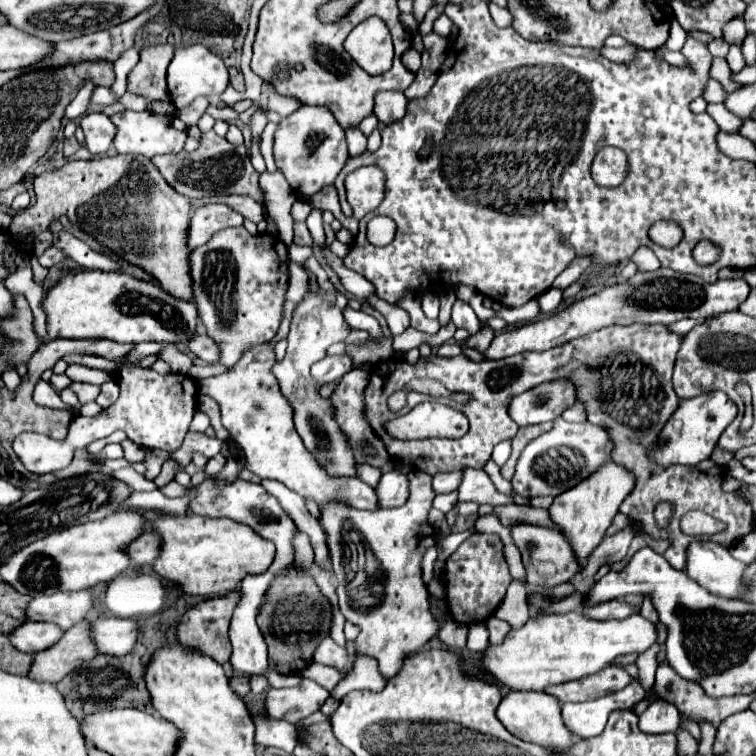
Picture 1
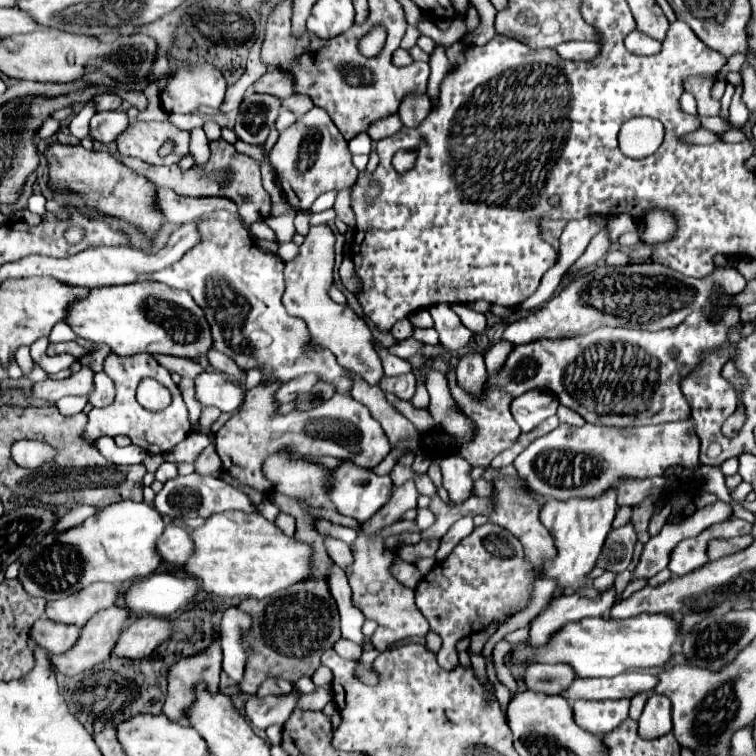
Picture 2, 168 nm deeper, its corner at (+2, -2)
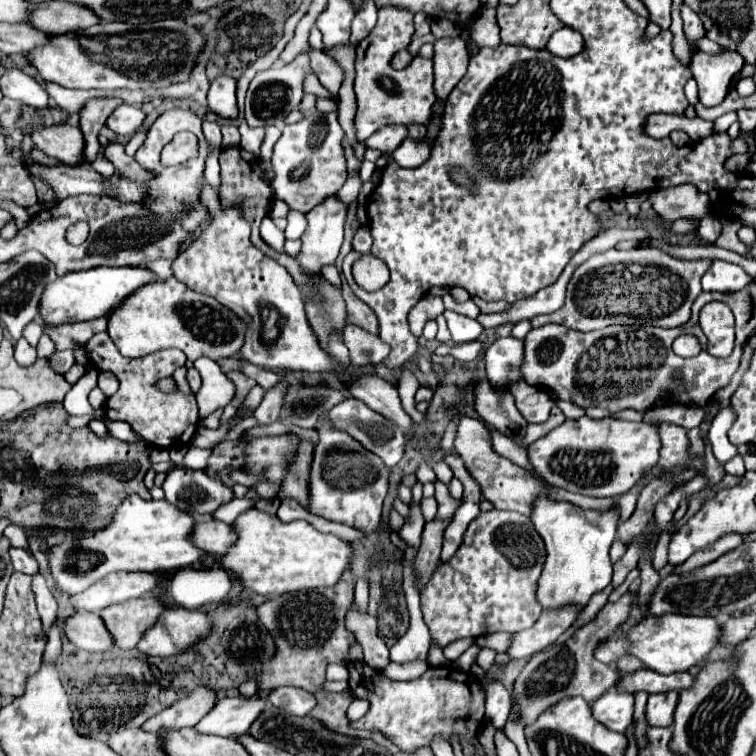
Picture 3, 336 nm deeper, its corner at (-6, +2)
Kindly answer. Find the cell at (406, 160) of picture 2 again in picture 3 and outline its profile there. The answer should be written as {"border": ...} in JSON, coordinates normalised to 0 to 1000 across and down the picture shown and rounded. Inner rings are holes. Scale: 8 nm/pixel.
{"border":[[[560,183],[557,188],[549,185],[533,185],[530,193],[517,204],[520,212],[533,220],[533,222],[552,222],[560,214],[565,214],[567,201],[570,201],[570,188],[565,188],[567,183]]]}

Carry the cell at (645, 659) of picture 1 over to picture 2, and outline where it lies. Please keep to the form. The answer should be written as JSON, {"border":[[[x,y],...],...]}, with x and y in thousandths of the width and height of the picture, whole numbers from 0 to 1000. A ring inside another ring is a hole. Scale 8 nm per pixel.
{"border":[[[843,918],[843,921],[835,926],[835,942],[832,942],[832,947],[835,947],[837,952],[845,952],[848,942],[851,942],[851,937],[853,937],[853,931],[856,931],[856,923],[858,923],[858,918]]]}

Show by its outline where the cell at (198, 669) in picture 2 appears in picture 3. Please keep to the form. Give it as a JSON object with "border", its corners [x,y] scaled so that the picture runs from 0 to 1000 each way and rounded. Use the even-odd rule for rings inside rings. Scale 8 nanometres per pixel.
{"border":[[[263,910],[263,913],[253,915],[247,923],[239,923],[237,929],[224,934],[221,939],[205,944],[205,950],[197,950],[187,960],[187,966],[213,974],[226,966],[258,960],[279,939],[284,926],[287,926],[287,921],[279,910]]]}

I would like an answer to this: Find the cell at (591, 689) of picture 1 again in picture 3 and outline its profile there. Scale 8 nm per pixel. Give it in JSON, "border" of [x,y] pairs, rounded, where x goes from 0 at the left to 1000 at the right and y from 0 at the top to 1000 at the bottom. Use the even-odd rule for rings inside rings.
{"border":[[[848,884],[837,892],[824,892],[816,910],[827,915],[843,915],[853,913],[858,918],[864,915],[885,915],[885,913],[909,913],[917,907],[917,894],[911,889],[896,889],[896,892],[872,892],[866,886]]]}

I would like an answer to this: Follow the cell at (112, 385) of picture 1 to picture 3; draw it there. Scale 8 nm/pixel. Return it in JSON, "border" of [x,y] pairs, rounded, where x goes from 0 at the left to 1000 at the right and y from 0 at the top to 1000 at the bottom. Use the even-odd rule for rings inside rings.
{"border":[[[131,492],[131,508],[128,508],[142,524],[149,524],[157,513],[157,503],[147,492]]]}

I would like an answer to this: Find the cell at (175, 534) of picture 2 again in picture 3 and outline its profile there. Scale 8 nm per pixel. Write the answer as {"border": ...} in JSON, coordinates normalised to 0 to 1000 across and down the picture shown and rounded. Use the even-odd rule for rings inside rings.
{"border":[[[271,688],[271,690],[261,690],[255,714],[263,725],[269,725],[279,733],[295,735],[313,717],[313,706],[311,706],[308,696],[303,696],[292,688]]]}

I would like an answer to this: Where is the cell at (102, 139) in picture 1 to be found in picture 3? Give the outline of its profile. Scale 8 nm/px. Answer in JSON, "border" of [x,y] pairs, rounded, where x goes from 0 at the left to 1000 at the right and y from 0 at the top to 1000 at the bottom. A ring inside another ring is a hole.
{"border":[[[160,138],[144,156],[142,156],[142,167],[152,175],[152,177],[168,177],[176,180],[184,167],[192,159],[192,148],[181,140],[171,140],[171,138]]]}

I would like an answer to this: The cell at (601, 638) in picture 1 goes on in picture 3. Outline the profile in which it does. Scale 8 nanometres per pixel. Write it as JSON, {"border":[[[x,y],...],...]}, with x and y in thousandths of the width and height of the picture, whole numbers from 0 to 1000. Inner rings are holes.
{"border":[[[877,812],[851,817],[829,841],[816,833],[803,849],[792,852],[787,870],[800,878],[813,878],[819,868],[837,865],[856,884],[874,892],[909,889],[914,881],[925,878],[946,854],[951,852],[951,828],[940,815],[903,815],[903,812]]]}

